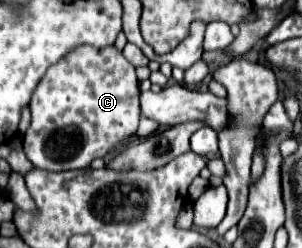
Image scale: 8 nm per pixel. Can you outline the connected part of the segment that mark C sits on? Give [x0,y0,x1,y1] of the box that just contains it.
[24,47,140,171]

